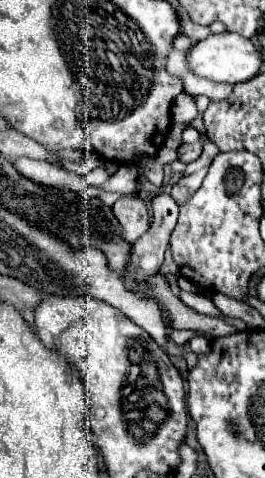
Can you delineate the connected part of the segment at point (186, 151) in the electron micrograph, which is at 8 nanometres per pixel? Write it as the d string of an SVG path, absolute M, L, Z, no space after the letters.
M202 142L182 144L182 146L178 148L178 160L180 160L180 162L184 162L184 164L188 164L188 162L196 160L196 158L200 156L200 152L202 152Z

